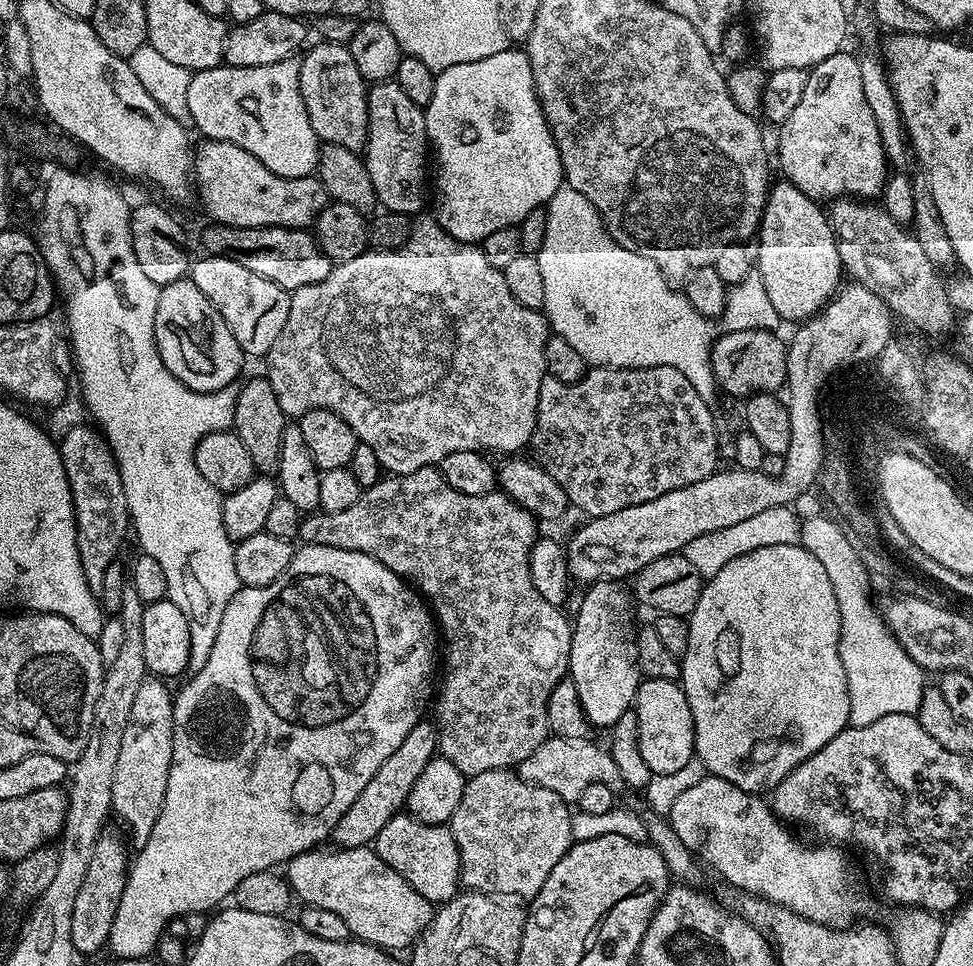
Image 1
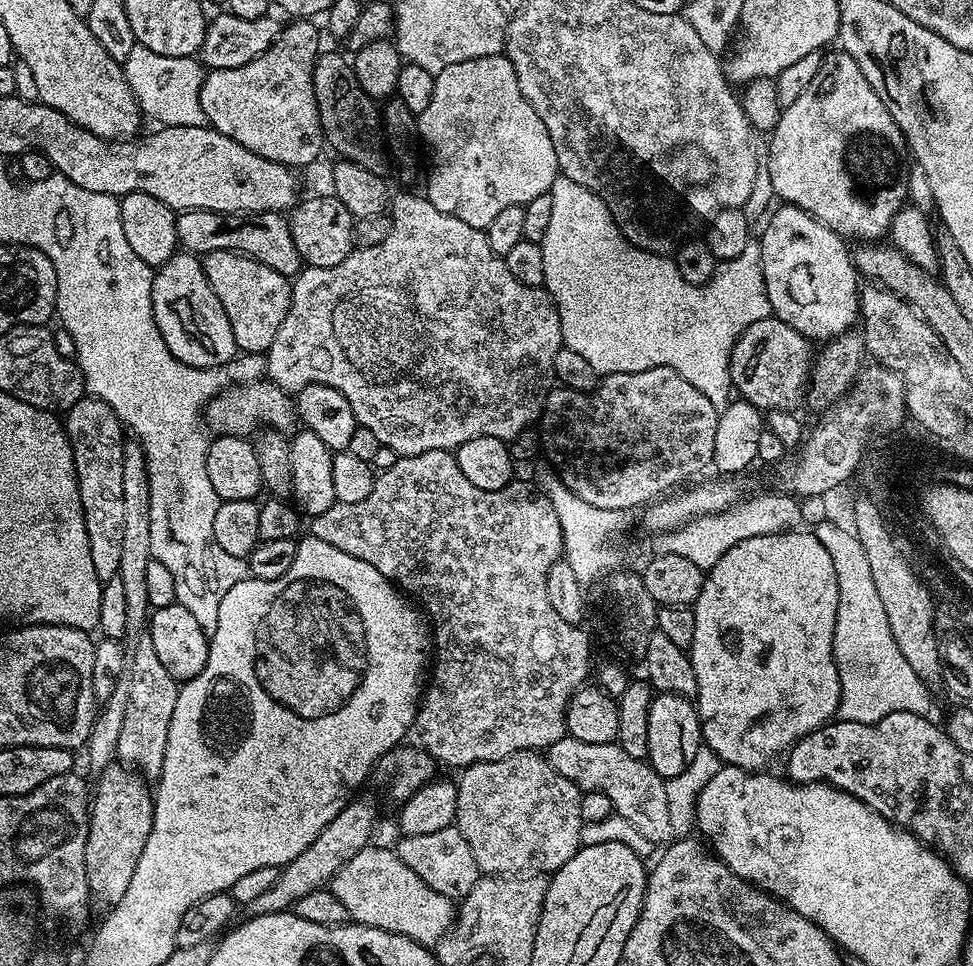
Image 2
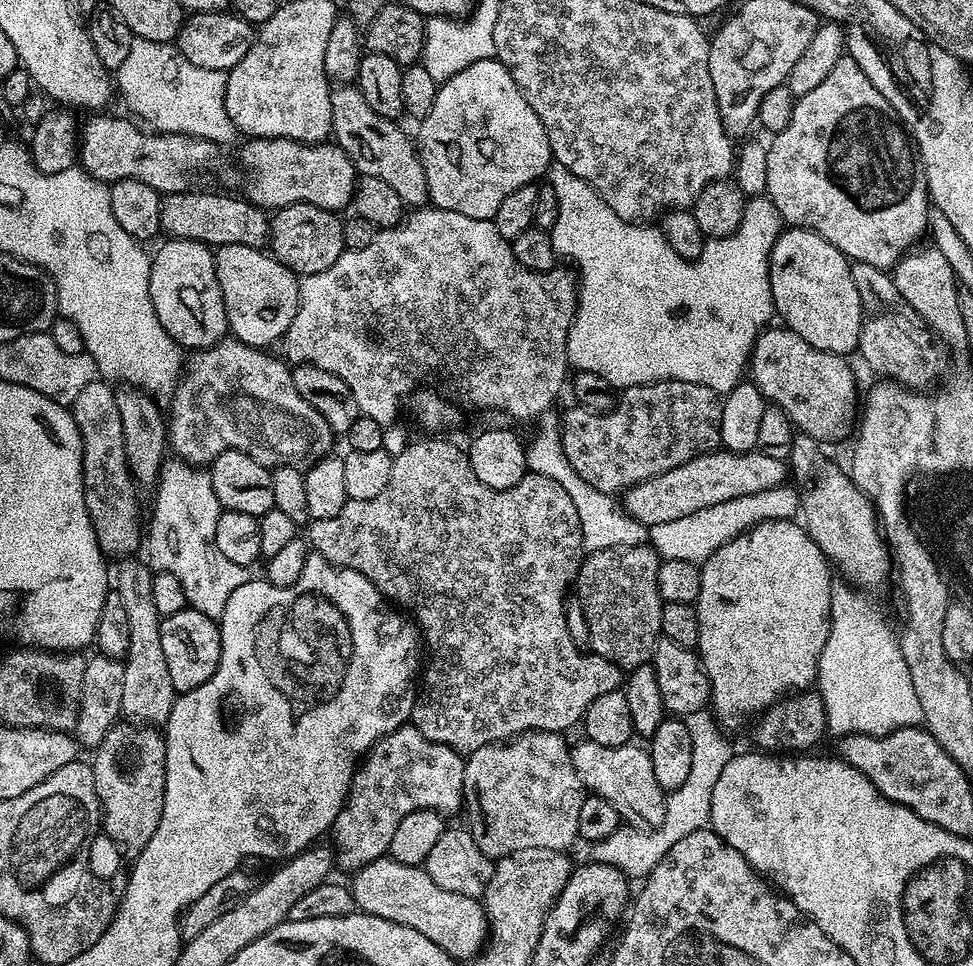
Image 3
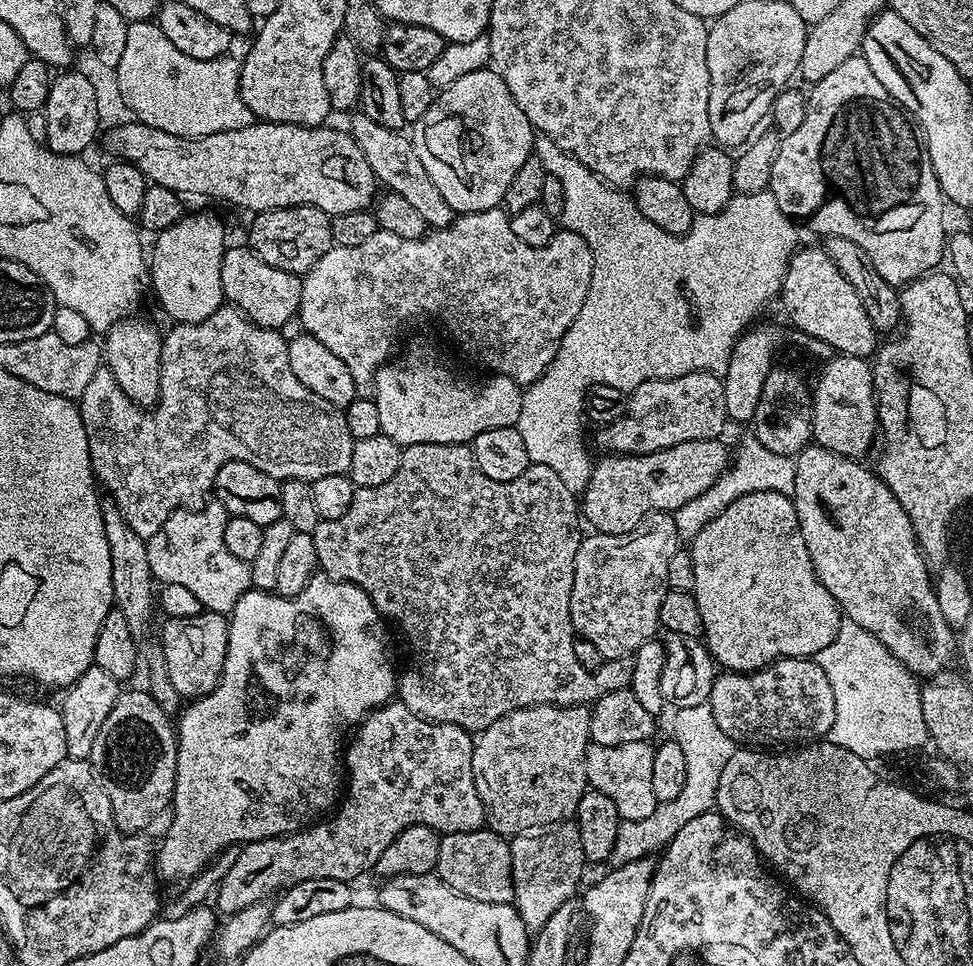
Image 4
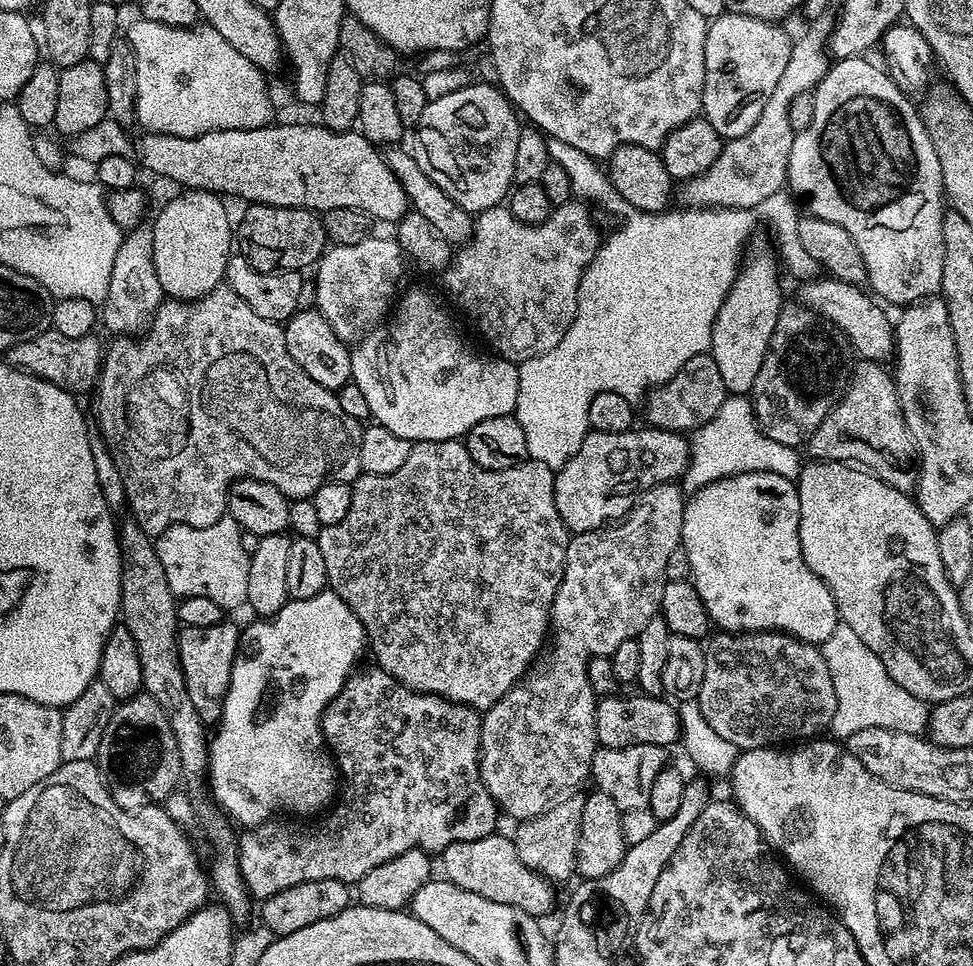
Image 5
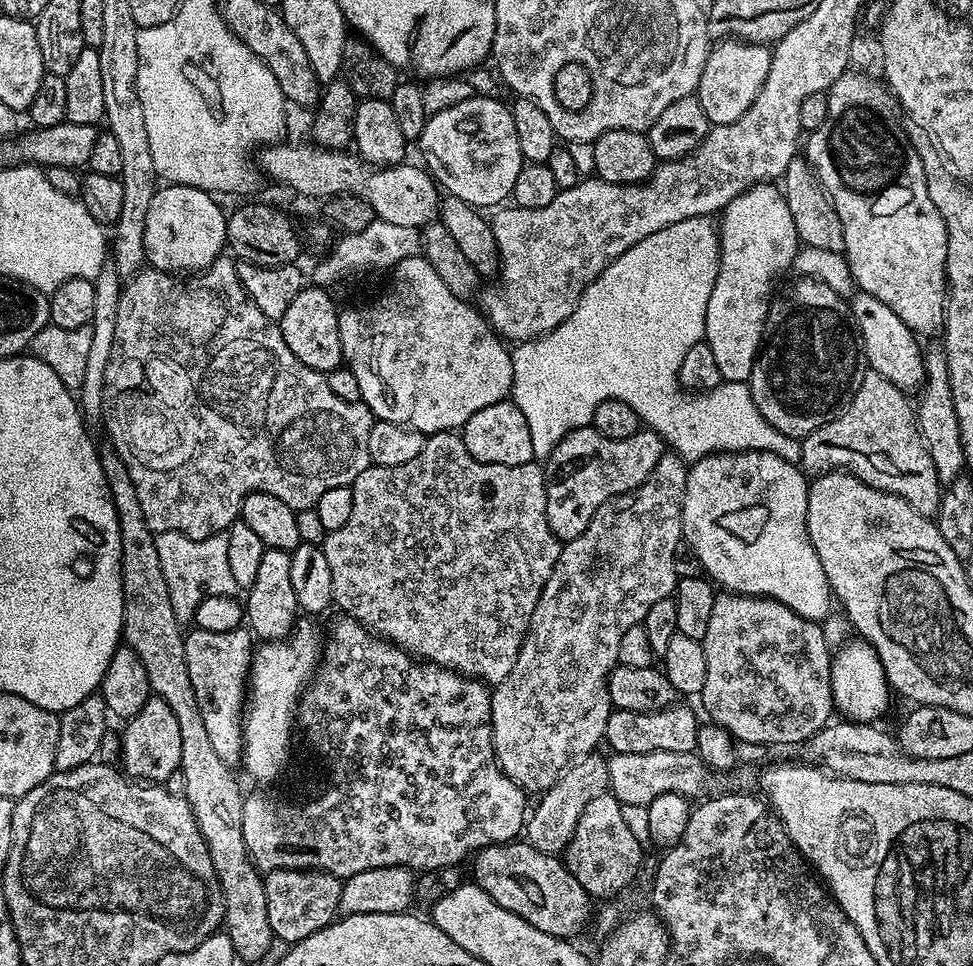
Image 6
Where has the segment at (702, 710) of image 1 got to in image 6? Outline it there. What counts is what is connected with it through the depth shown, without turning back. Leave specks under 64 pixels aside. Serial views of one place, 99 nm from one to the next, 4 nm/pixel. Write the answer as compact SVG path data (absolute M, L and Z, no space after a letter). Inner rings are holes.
M713 452L712 455L695 461L688 469L686 478L686 494L682 506L682 536L687 547L698 558L703 575L711 580L713 585L719 586L725 593L735 593L738 596L768 597L784 603L792 611L806 620L822 622L834 608L832 587L828 584L826 570L822 570L822 562L818 562L818 554L810 542L810 534L806 526L806 502L808 501L808 486L810 480L797 465L789 460L778 458L769 452Z

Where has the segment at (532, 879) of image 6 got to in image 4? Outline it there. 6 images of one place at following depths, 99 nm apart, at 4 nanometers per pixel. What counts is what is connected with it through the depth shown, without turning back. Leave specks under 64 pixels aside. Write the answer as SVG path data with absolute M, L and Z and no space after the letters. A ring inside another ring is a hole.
M491 830L441 835L435 875L446 882L446 886L458 890L458 894L466 894L466 898L478 898L478 902L513 903L512 849L507 839Z

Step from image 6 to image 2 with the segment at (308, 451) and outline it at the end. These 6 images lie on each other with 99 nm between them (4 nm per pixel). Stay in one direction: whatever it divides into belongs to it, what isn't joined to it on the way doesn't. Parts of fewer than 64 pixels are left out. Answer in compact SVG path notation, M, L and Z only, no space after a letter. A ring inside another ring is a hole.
M267 378L253 380L251 384L238 384L218 393L203 409L202 420L207 431L216 436L242 436L245 438L251 437L261 430L288 434L298 424L293 397ZM91 394L74 402L63 421L72 443L78 494L82 498L82 514L86 522L86 534L90 538L90 558L94 562L94 574L98 574L103 582L120 575L118 561L122 558L122 458L126 429L111 406Z

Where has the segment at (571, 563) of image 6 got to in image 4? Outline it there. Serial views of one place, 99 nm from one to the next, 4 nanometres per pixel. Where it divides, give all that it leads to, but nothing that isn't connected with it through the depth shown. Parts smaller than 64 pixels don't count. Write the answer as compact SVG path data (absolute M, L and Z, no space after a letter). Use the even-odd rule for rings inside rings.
M654 512L625 536L611 536L605 532L585 535L578 546L572 567L572 583L566 592L566 616L572 619L572 628L579 639L594 642L602 650L605 660L631 656L642 642L653 639L660 628L662 598L670 591L666 570L670 558L681 551L682 537L676 529L675 515ZM535 704L498 718L475 737L472 745L474 786L486 809L486 824L501 838L548 830L575 817L576 807L589 787L586 778L586 750L590 743L591 711L584 706Z

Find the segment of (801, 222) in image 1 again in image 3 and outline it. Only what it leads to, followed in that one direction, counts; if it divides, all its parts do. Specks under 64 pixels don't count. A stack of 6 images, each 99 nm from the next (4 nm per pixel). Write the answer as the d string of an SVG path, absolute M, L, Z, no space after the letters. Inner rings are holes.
M785 227L780 233L780 237L774 242L772 253L768 259L768 273L770 274L770 290L772 291L772 307L777 317L781 316L783 327L789 328L794 334L798 334L798 338L802 338L806 342L810 342L810 346L814 346L818 350L826 350L833 352L842 357L847 357L848 352L855 353L860 346L860 327L862 326L862 302L858 298L858 286L854 286L854 278L852 277L852 264L847 256L840 252L830 242L826 242L826 238L822 238L817 232L811 232L809 228Z

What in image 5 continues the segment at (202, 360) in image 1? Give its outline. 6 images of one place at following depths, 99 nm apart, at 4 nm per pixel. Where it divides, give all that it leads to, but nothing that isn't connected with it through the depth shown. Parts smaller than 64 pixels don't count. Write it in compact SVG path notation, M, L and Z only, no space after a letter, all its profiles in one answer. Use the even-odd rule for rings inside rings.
M189 188L187 190L177 191L177 193L177 196L157 214L156 221L151 221L150 224L152 237L154 238L154 270L158 270L158 282L162 286L165 297L173 300L197 300L205 296L210 290L221 287L222 281L224 280L224 271L228 265L228 258L234 252L234 224L233 221L228 221L228 208L224 205L227 203L217 193L207 192L201 188Z

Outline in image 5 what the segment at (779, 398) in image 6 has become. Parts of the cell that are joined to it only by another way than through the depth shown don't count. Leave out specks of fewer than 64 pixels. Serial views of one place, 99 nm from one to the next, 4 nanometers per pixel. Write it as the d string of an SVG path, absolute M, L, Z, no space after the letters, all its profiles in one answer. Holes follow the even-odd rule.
M799 302L785 303L778 314L778 326L774 326L774 334L770 334L770 346L766 358L762 358L762 370L758 370L758 378L754 378L750 393L756 421L766 438L774 438L774 442L782 442L782 446L794 449L807 445L814 430L822 426L826 414L830 414L830 410L834 410L836 403L844 397L853 367L854 353L847 336L839 328L825 322L819 313Z

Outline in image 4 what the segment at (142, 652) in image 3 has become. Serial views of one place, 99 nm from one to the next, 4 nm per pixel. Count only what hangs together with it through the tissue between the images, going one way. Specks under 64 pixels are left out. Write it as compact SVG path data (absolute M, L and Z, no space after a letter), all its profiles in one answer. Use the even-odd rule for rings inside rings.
M104 498L100 501L102 510L102 526L106 530L106 542L110 542L110 582L112 583L112 599L115 607L126 614L126 623L130 626L130 634L143 637L154 612L154 577L150 568L148 542L138 538L134 530L130 530L130 522L122 518L120 508L115 499Z

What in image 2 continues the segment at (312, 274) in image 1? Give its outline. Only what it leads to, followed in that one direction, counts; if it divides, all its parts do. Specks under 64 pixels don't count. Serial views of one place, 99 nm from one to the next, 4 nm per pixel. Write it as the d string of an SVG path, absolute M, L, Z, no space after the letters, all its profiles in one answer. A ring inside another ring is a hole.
M214 210L181 212L176 217L176 238L183 251L203 254L214 250L230 250L243 256L252 256L254 262L262 262L262 266L270 266L270 270L278 270L278 274L289 278L295 277L302 268L298 246L294 246L294 238L290 234L288 216L279 212L253 212L251 215L242 212L215 212Z

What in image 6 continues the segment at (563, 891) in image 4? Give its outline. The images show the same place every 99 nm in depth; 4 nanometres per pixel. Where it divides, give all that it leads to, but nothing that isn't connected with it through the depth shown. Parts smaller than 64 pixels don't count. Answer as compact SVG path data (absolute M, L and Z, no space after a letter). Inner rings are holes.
M589 754L572 761L561 772L554 782L554 786L547 788L539 797L536 809L529 811L526 816L526 840L538 850L553 854L563 853L568 847L570 838L574 834L574 826L586 810L586 802L598 798L598 794L609 791L608 762L600 754Z

